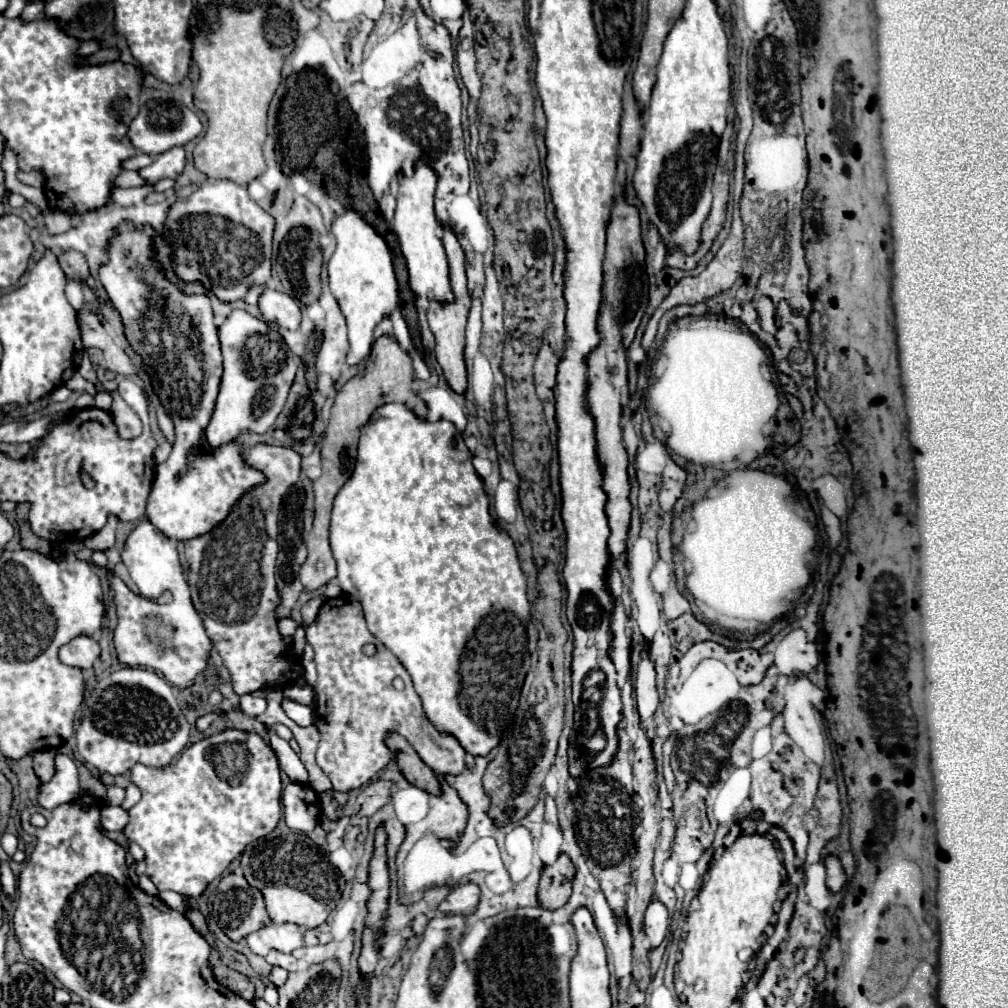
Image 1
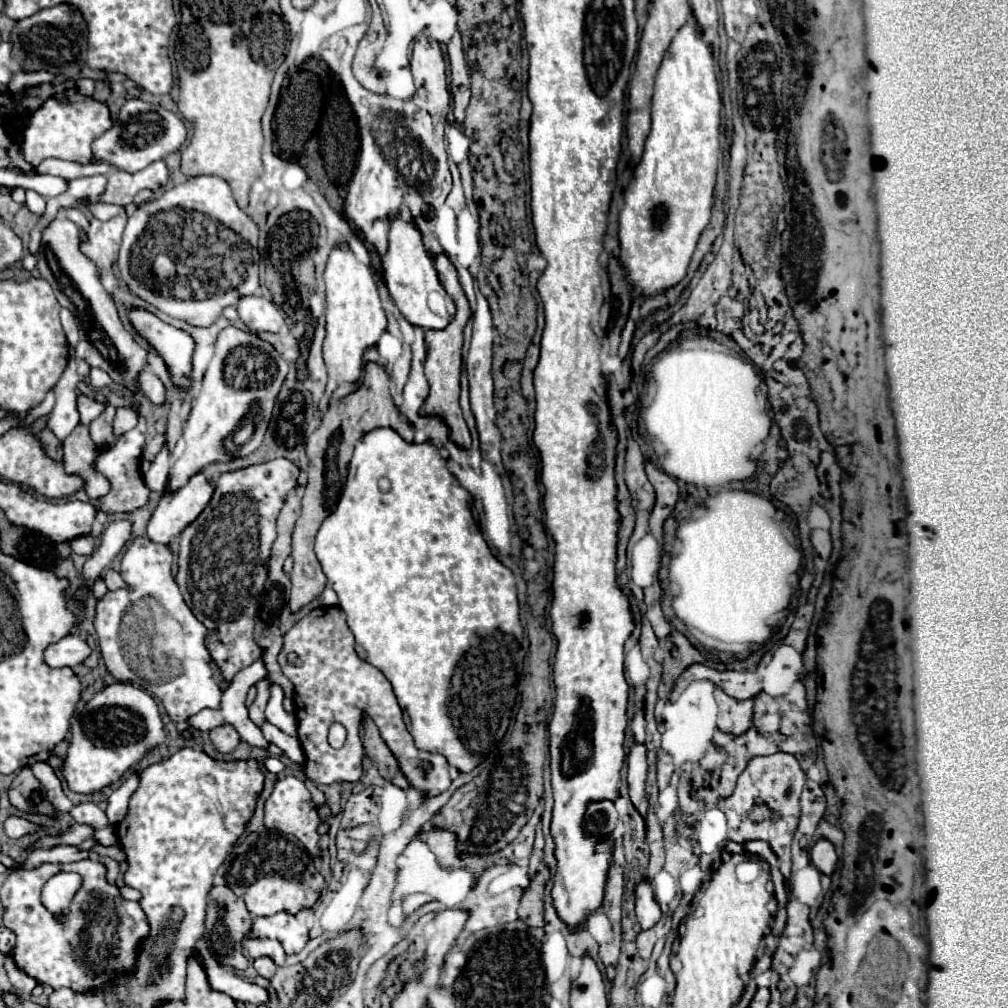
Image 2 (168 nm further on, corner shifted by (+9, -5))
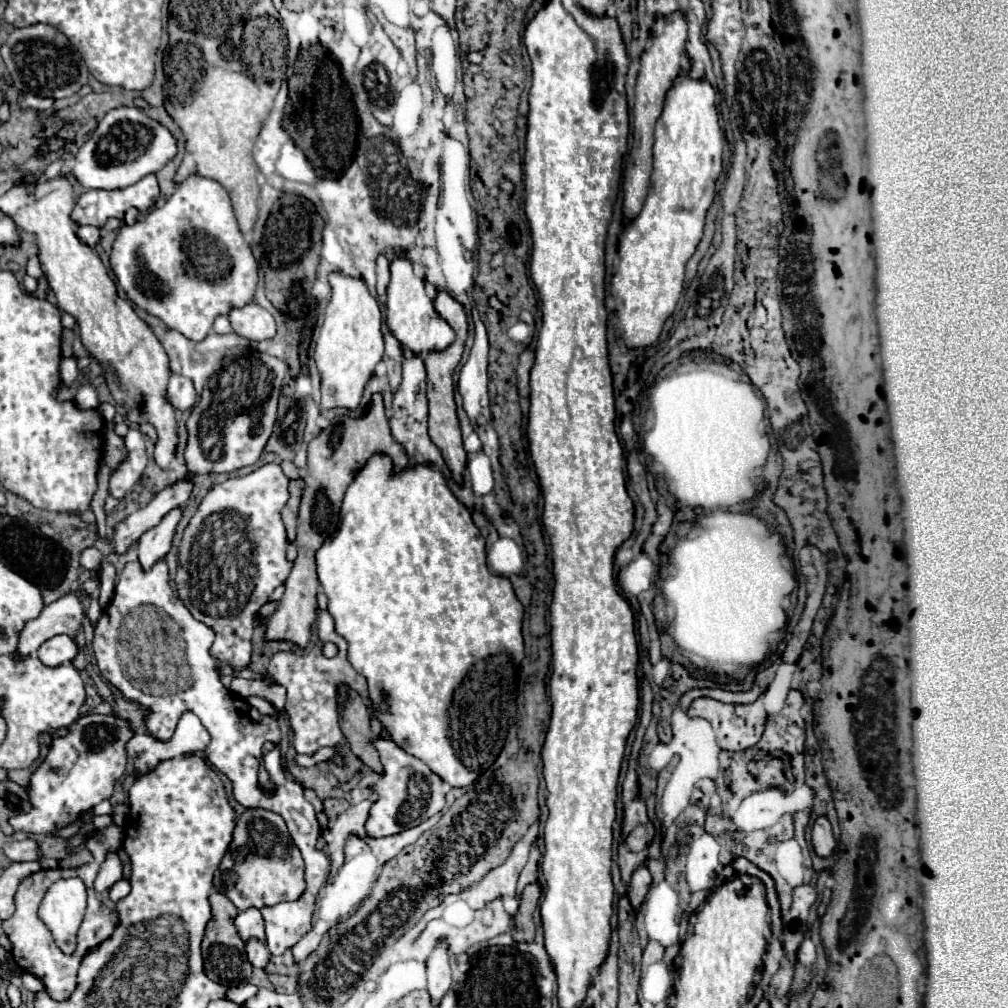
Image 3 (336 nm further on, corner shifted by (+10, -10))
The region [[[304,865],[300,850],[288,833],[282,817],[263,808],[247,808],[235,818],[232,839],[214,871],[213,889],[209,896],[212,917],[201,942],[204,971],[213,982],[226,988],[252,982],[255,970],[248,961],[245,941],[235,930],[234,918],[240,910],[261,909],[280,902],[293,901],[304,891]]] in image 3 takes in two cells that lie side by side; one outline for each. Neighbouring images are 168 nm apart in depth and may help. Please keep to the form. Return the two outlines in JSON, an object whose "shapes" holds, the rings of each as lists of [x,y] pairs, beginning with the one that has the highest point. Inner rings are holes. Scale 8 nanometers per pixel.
{"shapes":[[[[247,808],[236,817],[227,852],[214,871],[213,889],[224,893],[240,911],[293,901],[302,895],[304,887],[302,855],[288,833],[284,819],[263,808]]],[[[213,891],[209,896],[212,917],[206,925],[205,935],[201,942],[201,952],[203,956],[204,971],[206,976],[213,982],[219,982],[226,988],[233,988],[239,984],[252,982],[252,973],[255,970],[252,963],[248,961],[246,954],[245,941],[240,938],[238,931],[235,930],[234,918],[238,914],[236,906],[232,901],[219,891]]]]}

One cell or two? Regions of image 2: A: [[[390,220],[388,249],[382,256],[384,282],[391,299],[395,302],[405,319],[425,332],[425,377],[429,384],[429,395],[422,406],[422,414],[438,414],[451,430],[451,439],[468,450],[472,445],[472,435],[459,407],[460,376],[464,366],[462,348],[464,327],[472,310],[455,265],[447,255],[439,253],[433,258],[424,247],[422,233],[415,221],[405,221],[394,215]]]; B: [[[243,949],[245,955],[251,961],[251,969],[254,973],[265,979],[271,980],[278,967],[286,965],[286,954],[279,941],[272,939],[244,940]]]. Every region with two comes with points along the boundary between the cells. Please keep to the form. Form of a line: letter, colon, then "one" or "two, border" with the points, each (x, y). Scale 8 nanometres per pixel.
A: two, border (434, 258), (433, 264), (438, 280), (454, 303), (455, 311), (442, 328), (424, 330)
B: two, border (251, 961), (260, 956), (268, 956), (278, 966)

